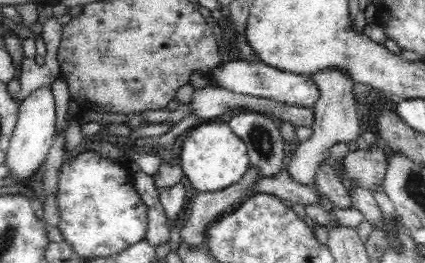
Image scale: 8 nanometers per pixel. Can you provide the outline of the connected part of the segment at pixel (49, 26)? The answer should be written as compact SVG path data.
M50 16L44 20L42 24L42 36L46 40L48 46L48 54L46 54L46 64L38 66L34 58L30 56L22 56L22 76L20 76L20 92L18 92L18 100L16 104L22 106L36 90L48 88L52 90L52 84L62 76L60 74L60 64L56 58L56 52L60 48L60 40L62 40L62 32L64 26L58 22L56 16Z

